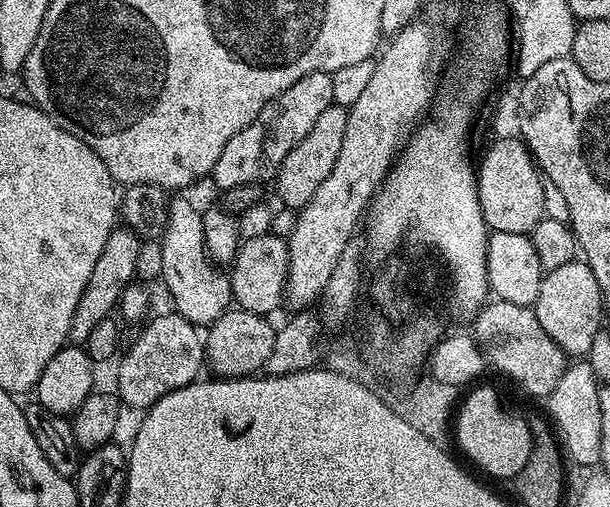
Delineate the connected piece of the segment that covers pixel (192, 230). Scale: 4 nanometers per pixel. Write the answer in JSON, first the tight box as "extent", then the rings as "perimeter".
{"extent":[161,195,232,327],"perimeter":[[[183,195],[170,198],[167,207],[167,226],[161,238],[161,284],[167,288],[169,296],[175,300],[174,312],[189,319],[196,327],[209,327],[219,316],[226,313],[232,304],[231,278],[207,253],[203,214]]]}

